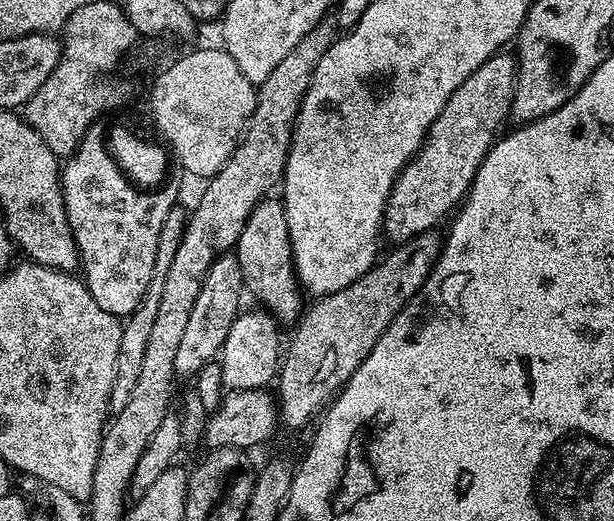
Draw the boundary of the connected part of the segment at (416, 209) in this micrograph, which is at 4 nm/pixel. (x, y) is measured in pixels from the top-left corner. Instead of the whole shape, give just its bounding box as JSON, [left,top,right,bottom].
[382,54,516,242]

